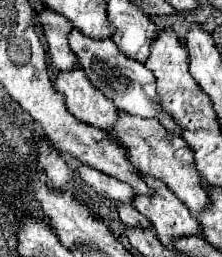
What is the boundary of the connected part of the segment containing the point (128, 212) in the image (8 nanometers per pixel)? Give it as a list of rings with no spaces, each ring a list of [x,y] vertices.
[[[119,204],[119,218],[127,228],[153,228],[153,224],[143,214],[139,214],[131,204]]]

